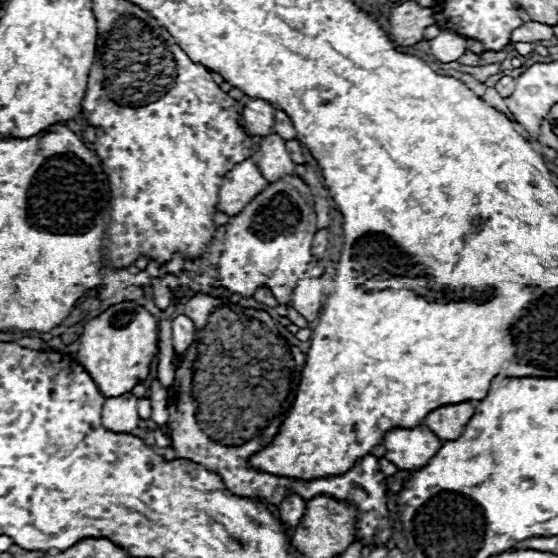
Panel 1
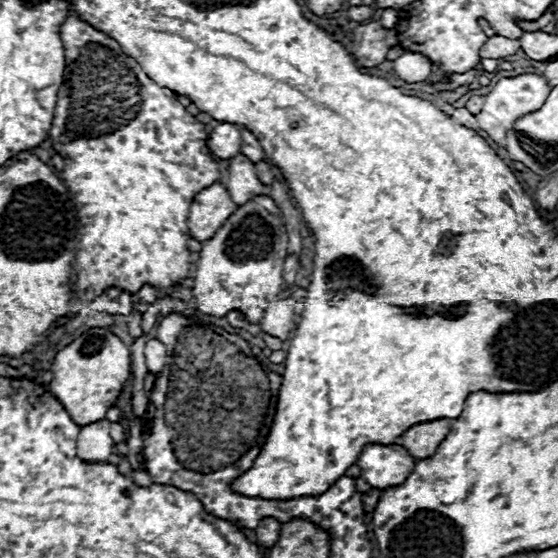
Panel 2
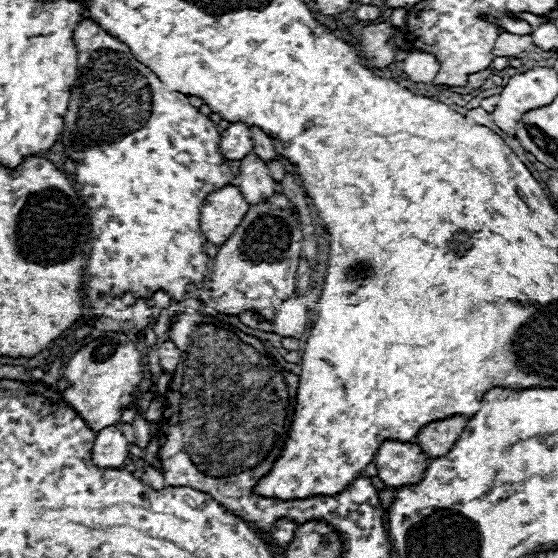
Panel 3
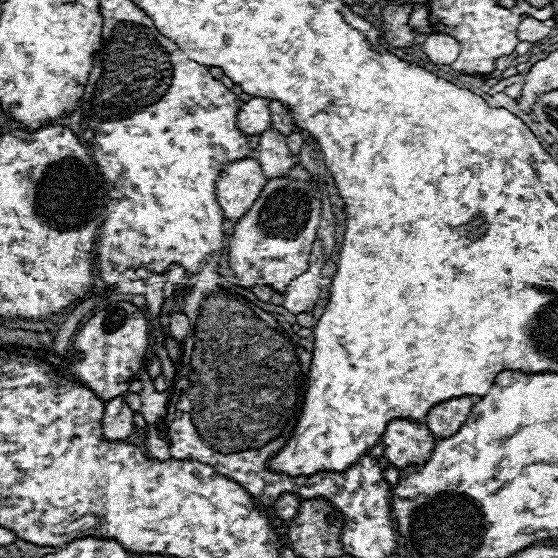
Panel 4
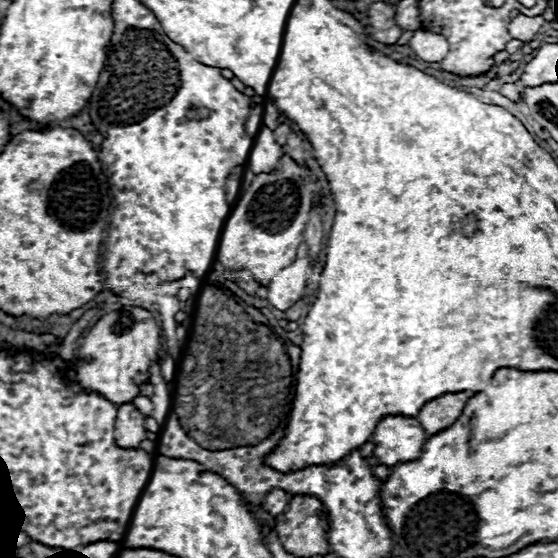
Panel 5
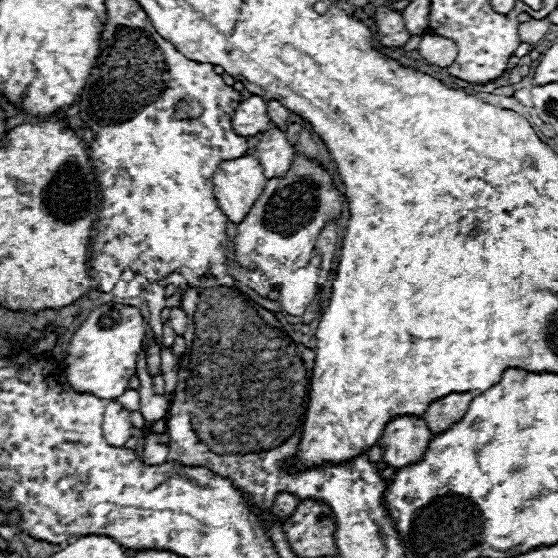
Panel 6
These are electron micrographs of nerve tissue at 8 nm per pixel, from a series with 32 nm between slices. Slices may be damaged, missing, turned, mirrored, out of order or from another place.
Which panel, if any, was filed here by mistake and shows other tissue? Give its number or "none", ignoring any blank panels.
none

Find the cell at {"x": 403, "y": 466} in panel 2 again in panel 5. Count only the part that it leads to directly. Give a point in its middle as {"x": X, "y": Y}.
{"x": 397, "y": 439}

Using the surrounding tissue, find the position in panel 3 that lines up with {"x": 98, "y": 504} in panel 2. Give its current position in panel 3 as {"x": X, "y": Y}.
{"x": 115, "y": 507}

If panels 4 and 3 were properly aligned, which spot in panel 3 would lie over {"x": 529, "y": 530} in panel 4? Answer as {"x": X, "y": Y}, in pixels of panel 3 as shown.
{"x": 524, "y": 545}

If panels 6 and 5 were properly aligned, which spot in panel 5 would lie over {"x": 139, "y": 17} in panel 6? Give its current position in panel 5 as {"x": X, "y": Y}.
{"x": 148, "y": 20}

